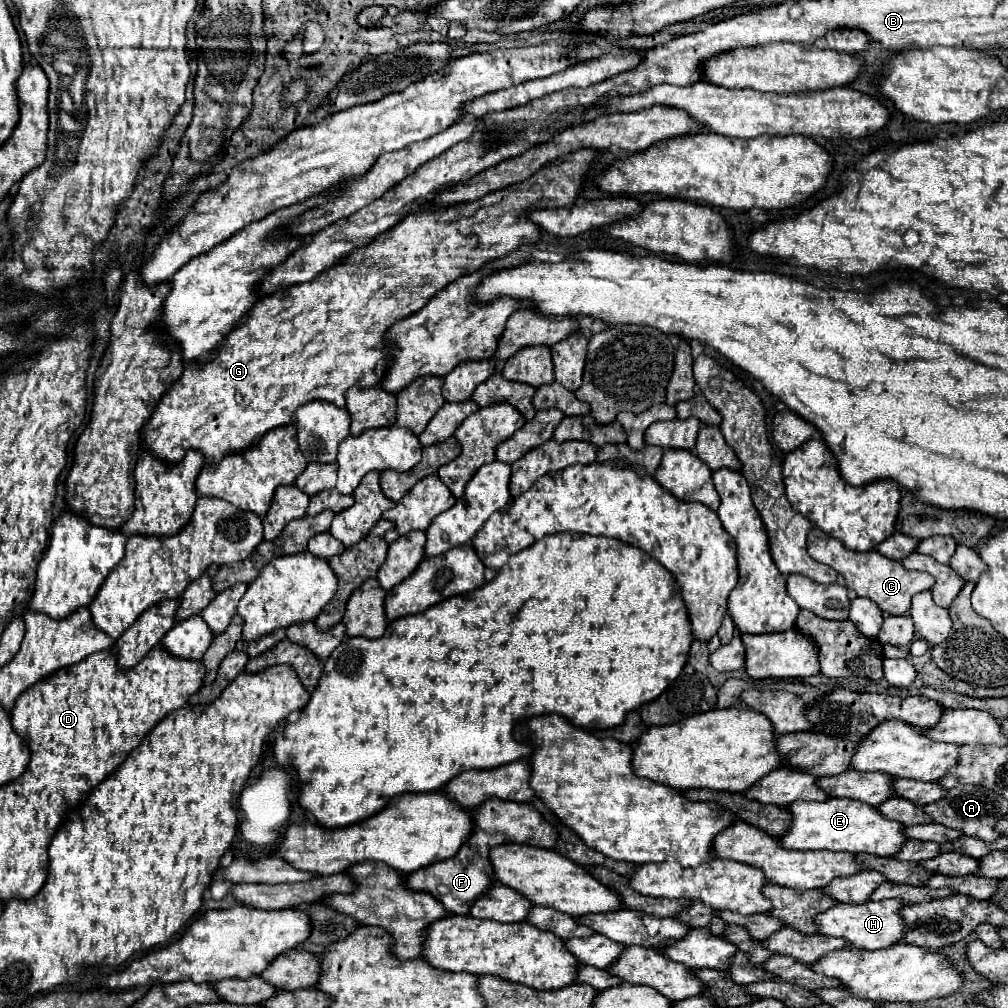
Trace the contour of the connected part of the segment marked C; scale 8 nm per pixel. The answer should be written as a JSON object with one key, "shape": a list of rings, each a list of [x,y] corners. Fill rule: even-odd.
{"shape":[[[812,528],[810,536],[808,536],[808,554],[834,568],[838,574],[844,576],[846,586],[850,590],[854,590],[858,596],[866,596],[870,600],[874,600],[882,612],[888,612],[892,616],[904,616],[910,610],[910,600],[914,594],[930,590],[934,586],[932,576],[928,576],[928,572],[912,572],[906,570],[900,562],[888,560],[886,556],[882,556],[878,550],[872,552],[852,552],[848,548],[844,548],[844,544],[840,544],[836,538],[828,536],[826,532],[820,532],[820,528]]]}

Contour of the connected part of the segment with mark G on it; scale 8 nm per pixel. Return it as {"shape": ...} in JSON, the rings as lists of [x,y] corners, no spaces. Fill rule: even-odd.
{"shape":[[[576,150],[576,152],[570,152],[566,154],[566,160],[564,158],[558,158],[546,166],[540,168],[540,172],[534,172],[530,180],[524,180],[522,184],[514,184],[514,186],[508,186],[504,190],[496,190],[492,194],[486,194],[474,202],[464,202],[464,204],[454,204],[454,206],[448,206],[448,208],[436,208],[436,210],[418,210],[418,212],[412,212],[408,214],[402,222],[398,222],[394,228],[382,232],[380,236],[376,236],[372,242],[368,242],[366,246],[360,246],[360,248],[354,248],[342,262],[326,268],[324,272],[320,272],[314,280],[310,282],[304,282],[304,284],[294,284],[290,288],[284,288],[280,292],[274,292],[274,294],[268,294],[268,296],[262,296],[246,316],[242,316],[242,320],[238,320],[238,326],[234,326],[226,336],[224,340],[212,350],[212,356],[204,362],[188,362],[184,366],[184,372],[182,376],[172,384],[172,388],[168,392],[164,392],[160,404],[156,406],[152,418],[144,424],[140,436],[144,440],[144,446],[148,448],[148,452],[152,452],[154,458],[162,460],[162,462],[168,462],[168,464],[178,464],[182,462],[182,458],[186,456],[188,450],[196,450],[204,456],[204,460],[208,464],[216,464],[220,460],[224,460],[224,456],[228,454],[236,454],[236,452],[244,452],[248,450],[250,446],[254,446],[268,430],[276,428],[276,426],[286,426],[286,424],[294,424],[294,414],[300,406],[304,404],[310,404],[314,400],[324,400],[324,402],[330,402],[330,404],[336,404],[338,408],[344,408],[346,404],[346,392],[348,388],[352,386],[376,386],[384,372],[386,372],[386,352],[384,352],[384,332],[392,326],[392,322],[398,322],[414,312],[418,312],[420,308],[424,308],[424,304],[428,304],[428,300],[440,292],[446,284],[450,284],[452,280],[460,278],[460,276],[468,276],[476,270],[480,270],[488,260],[492,258],[504,258],[506,254],[510,254],[514,248],[518,246],[524,246],[524,244],[534,244],[540,236],[540,228],[536,224],[532,224],[528,220],[528,212],[536,210],[536,208],[560,208],[560,206],[572,206],[574,204],[574,198],[576,194],[580,192],[580,184],[582,184],[582,178],[586,174],[586,170],[590,168],[592,160],[598,156],[596,150]]]}

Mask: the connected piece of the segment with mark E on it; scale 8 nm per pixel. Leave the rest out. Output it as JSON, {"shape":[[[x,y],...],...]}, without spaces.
{"shape":[[[830,798],[826,802],[796,802],[790,804],[792,824],[780,838],[780,844],[790,850],[832,850],[832,852],[870,852],[878,856],[894,856],[902,850],[908,836],[904,826],[888,820],[876,806],[850,798]]]}

